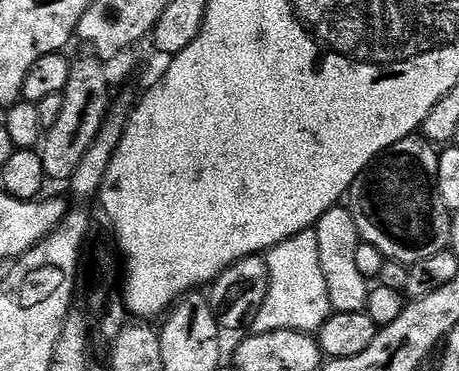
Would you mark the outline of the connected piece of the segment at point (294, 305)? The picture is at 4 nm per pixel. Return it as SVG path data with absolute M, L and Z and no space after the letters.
M316 232L296 233L268 250L267 280L269 294L265 296L263 307L253 320L251 329L254 334L277 332L280 329L312 334L329 320L331 306L321 266L321 237Z

